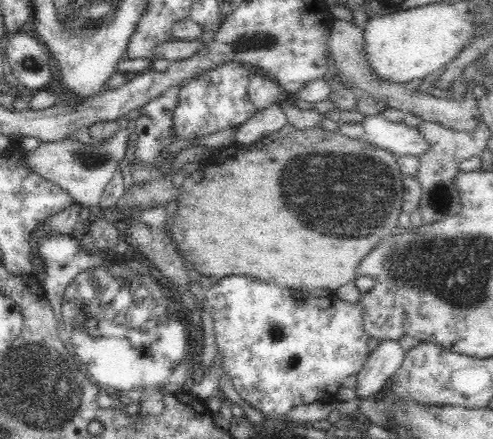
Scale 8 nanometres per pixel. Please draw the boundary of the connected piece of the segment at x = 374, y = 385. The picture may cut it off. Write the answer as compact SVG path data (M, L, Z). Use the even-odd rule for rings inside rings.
M384 340L370 352L364 366L357 372L355 385L358 400L374 398L388 378L400 368L405 350L398 340Z

